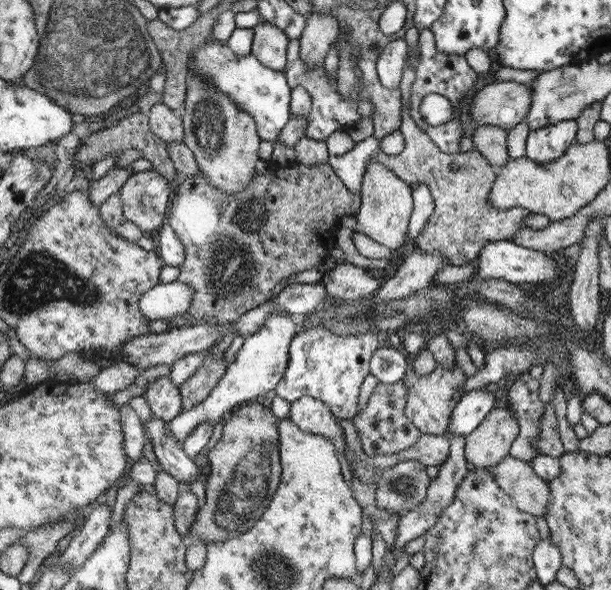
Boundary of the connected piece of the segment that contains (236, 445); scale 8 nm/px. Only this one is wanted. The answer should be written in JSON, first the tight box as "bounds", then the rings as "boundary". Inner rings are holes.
{"bounds":[187,399,281,543],"boundary":[[[261,399],[245,401],[223,423],[219,441],[207,455],[211,475],[205,481],[205,505],[199,509],[199,517],[187,535],[187,543],[193,539],[227,541],[245,535],[259,517],[271,505],[271,499],[281,481],[281,453],[279,453],[279,419],[271,407],[265,407]]]}

